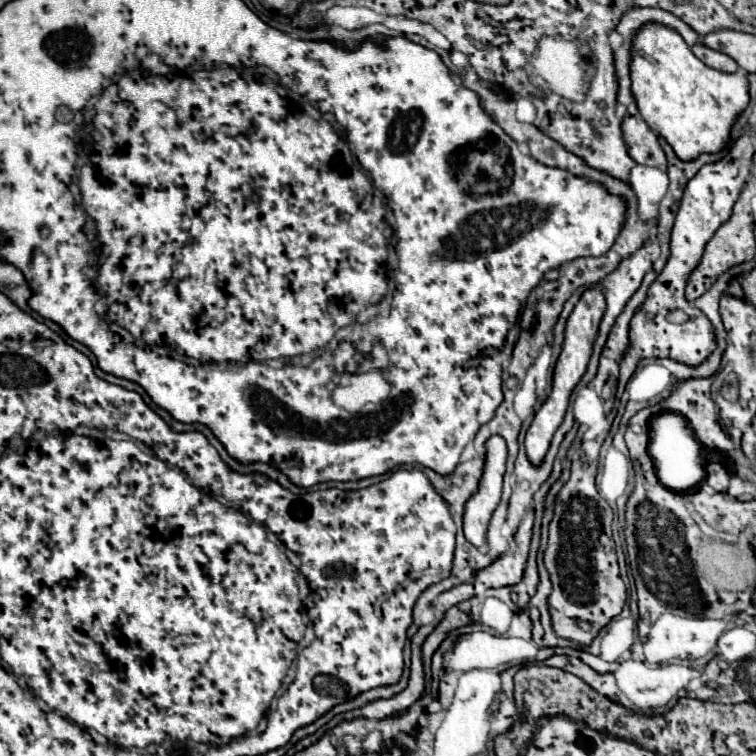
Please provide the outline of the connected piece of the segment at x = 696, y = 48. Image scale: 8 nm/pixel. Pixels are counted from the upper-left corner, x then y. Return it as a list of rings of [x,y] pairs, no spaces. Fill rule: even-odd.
[[[694,44],[692,46],[692,52],[704,64],[708,64],[710,68],[716,68],[720,72],[736,72],[738,70],[738,64],[730,56],[726,56],[722,52],[716,52],[716,50],[712,50],[712,48],[704,46],[704,44]]]

